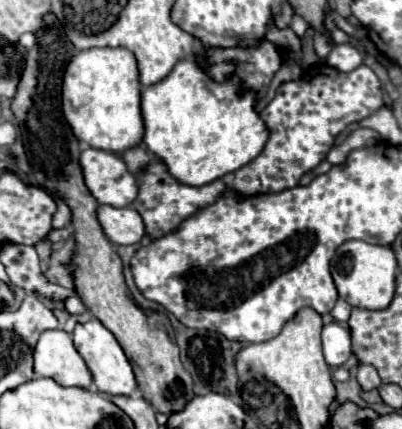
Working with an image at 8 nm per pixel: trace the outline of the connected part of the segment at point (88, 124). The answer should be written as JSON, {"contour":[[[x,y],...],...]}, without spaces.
{"contour":[[[89,48],[75,54],[63,76],[61,102],[75,136],[93,148],[125,152],[143,140],[139,70],[127,48]]]}

